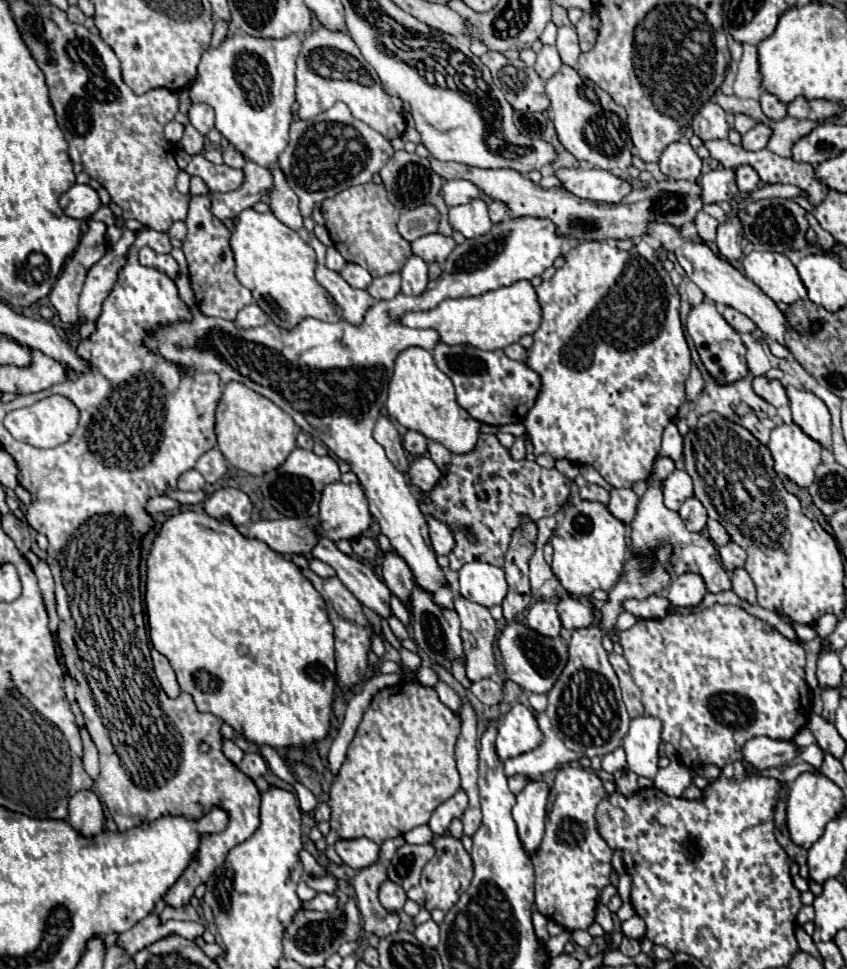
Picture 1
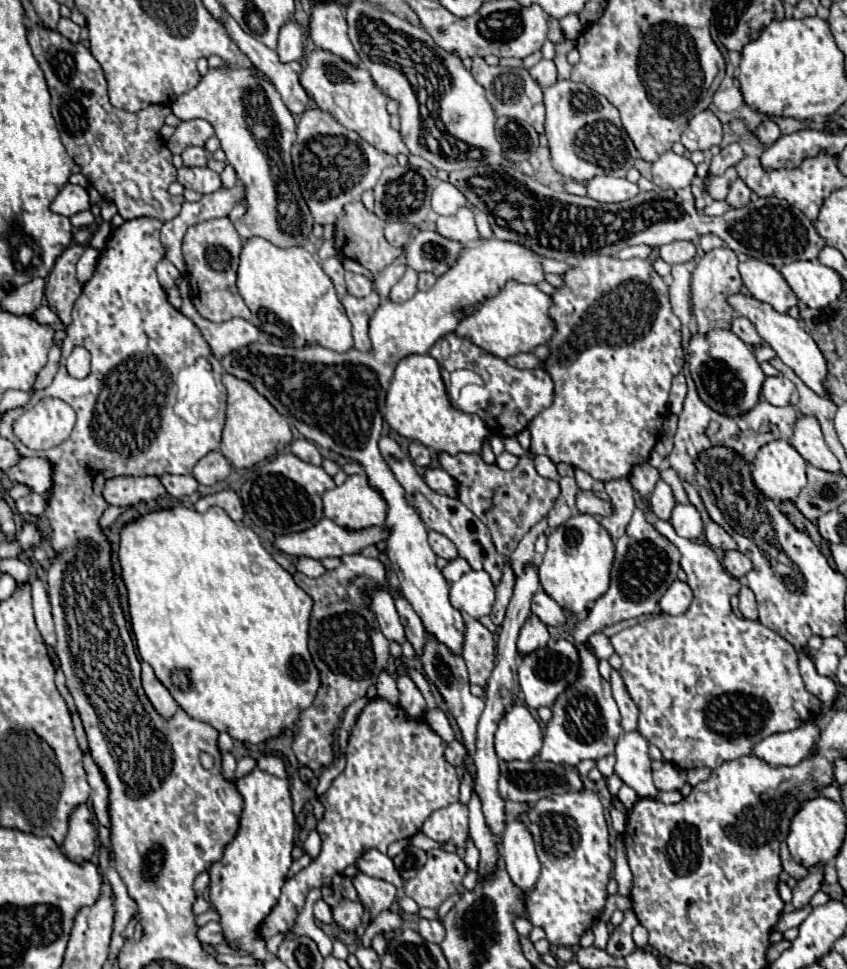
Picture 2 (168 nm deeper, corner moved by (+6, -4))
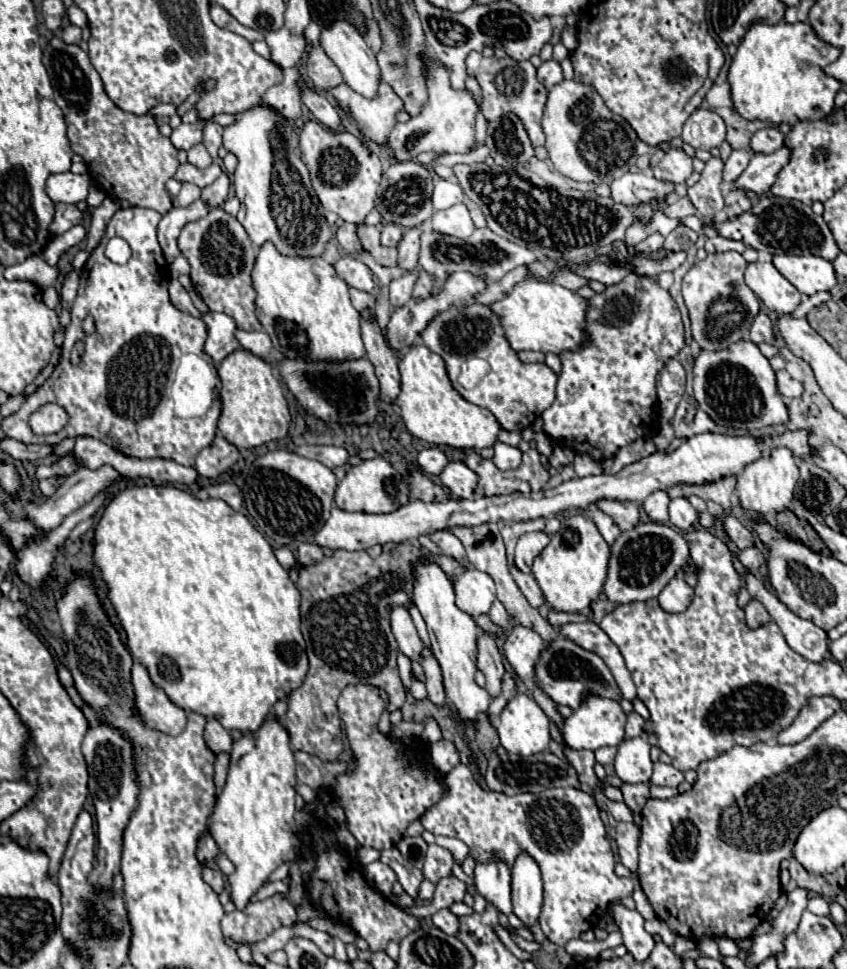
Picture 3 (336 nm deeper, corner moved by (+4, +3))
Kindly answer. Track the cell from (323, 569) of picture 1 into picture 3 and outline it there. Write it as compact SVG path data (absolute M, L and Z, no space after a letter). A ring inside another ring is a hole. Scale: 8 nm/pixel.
M301 543L299 545L299 549L297 549L299 565L303 565L303 567L313 565L313 563L317 563L321 559L323 559L323 551L321 551L319 545L315 545L315 543Z

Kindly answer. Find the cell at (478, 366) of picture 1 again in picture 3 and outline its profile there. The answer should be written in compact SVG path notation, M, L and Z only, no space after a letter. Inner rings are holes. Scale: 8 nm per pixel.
M473 303L471 307L451 307L451 311L441 311L431 319L431 323L423 329L421 343L427 345L433 353L441 355L451 383L455 389L471 403L489 409L499 425L505 431L523 431L527 429L553 401L555 401L555 385L557 375L545 363L521 363L517 351L511 349L507 337L503 335L503 327L499 327L499 315L491 311L491 307ZM469 357L479 357L489 363L489 373L475 389L463 389L457 383L461 363Z

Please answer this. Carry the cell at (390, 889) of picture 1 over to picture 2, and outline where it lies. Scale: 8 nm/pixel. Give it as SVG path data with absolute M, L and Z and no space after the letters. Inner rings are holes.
M357 874L353 884L359 894L359 902L363 904L364 914L361 925L355 930L356 938L360 940L370 922L383 910L389 910L397 900L397 888L385 880L371 878L365 874Z

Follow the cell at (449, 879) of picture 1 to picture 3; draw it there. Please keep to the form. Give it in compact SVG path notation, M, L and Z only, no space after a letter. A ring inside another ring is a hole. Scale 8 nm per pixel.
M435 843L429 845L425 867L423 867L425 879L437 883L439 879L451 875L451 867L453 867L453 855Z

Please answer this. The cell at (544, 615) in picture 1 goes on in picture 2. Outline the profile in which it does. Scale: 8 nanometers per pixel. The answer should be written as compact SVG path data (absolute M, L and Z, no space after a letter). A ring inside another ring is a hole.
M529 616L527 622L523 624L521 634L519 634L519 640L517 640L519 654L535 652L537 648L543 648L547 642L549 642L547 626L537 616Z

